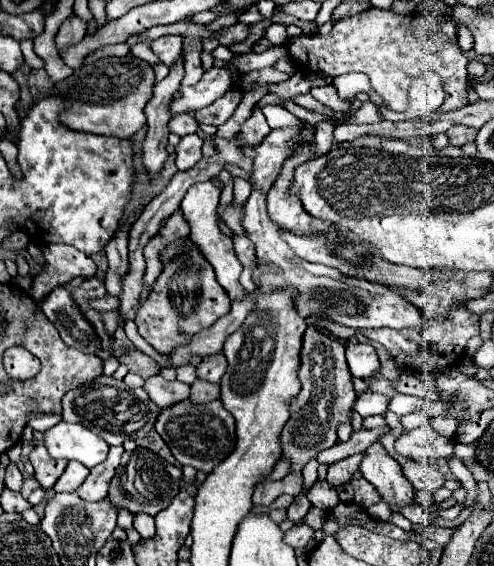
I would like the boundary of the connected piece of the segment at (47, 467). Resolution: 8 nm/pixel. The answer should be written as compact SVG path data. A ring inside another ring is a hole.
M37 444L31 454L29 454L29 460L35 468L35 478L37 482L45 488L45 490L51 490L53 484L59 480L59 476L63 474L65 466L67 466L67 460L55 460L49 456L47 448L43 444Z

